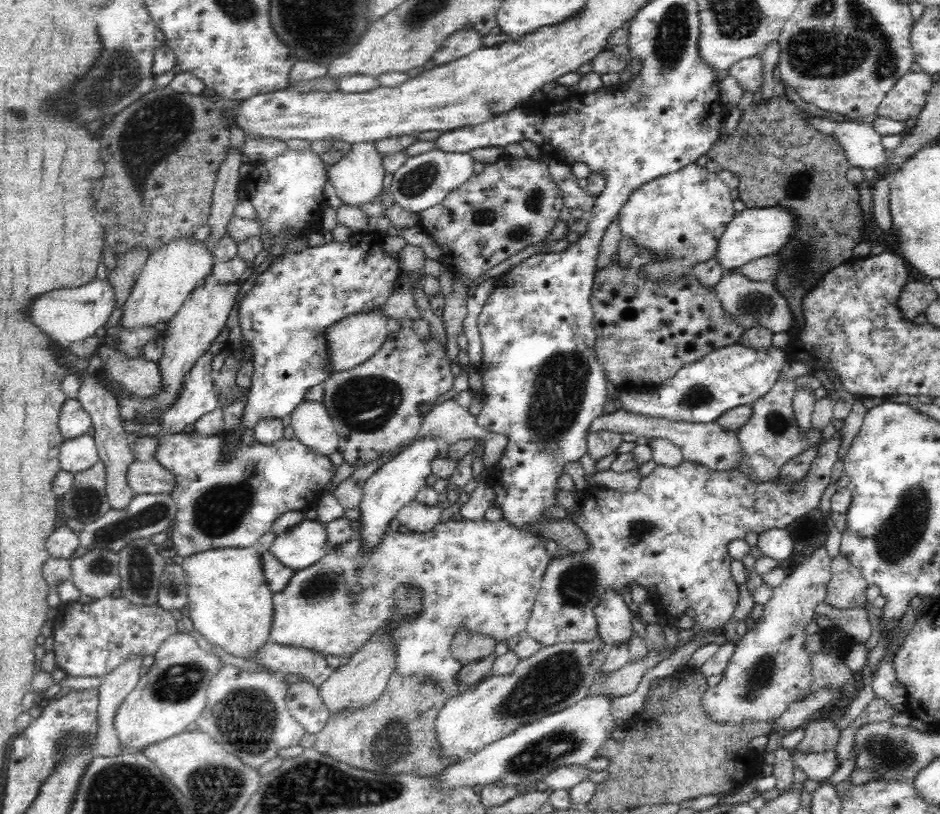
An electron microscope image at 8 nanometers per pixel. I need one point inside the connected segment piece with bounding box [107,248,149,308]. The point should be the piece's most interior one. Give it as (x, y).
(123, 276)

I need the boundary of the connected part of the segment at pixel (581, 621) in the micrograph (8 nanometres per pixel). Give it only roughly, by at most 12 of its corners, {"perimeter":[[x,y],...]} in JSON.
{"perimeter":[[839,438],[795,483],[694,461],[589,485],[584,550],[550,559],[524,634],[600,639],[604,592],[723,630],[728,543],[818,508]]}

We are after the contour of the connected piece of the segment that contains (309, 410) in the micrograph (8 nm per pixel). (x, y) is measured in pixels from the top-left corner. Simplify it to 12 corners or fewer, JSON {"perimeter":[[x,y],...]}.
{"perimeter":[[302,401],[291,412],[295,439],[322,456],[339,436],[326,407]]}

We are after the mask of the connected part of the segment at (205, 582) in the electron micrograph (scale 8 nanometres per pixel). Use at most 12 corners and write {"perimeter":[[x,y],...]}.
{"perimeter":[[257,546],[181,565],[194,629],[250,661],[272,642]]}

